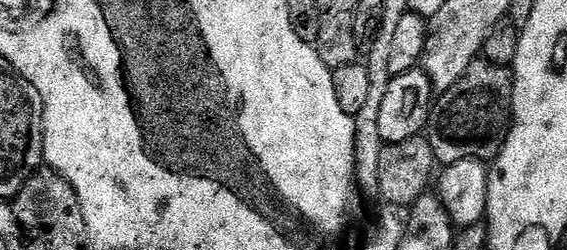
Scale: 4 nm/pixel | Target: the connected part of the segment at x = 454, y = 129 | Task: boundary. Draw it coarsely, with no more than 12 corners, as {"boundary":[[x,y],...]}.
{"boundary":[[479,56],[437,95],[439,163],[490,164],[514,117],[514,76]]}

